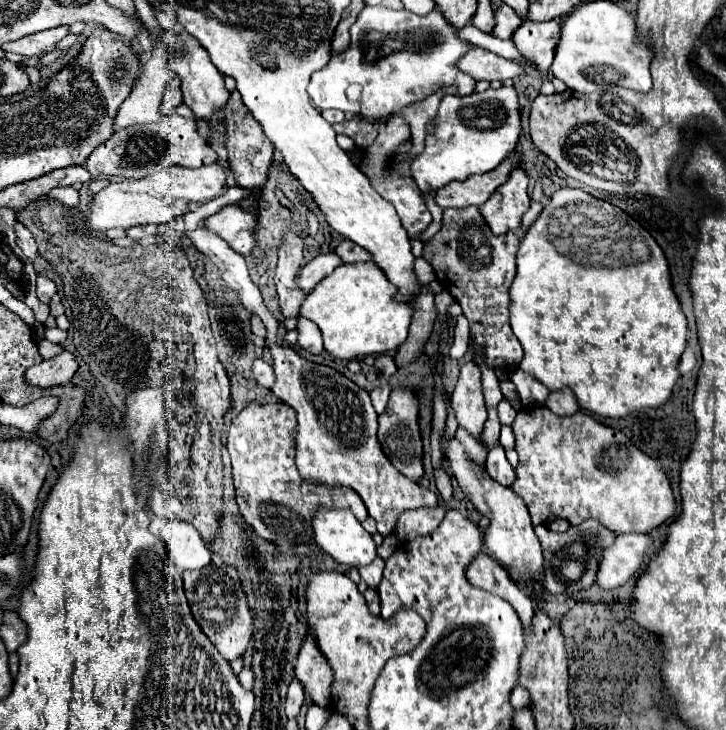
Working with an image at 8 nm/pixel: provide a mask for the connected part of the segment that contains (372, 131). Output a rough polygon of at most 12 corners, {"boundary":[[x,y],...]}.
{"boundary":[[363,116],[333,124],[335,132],[347,134],[358,147],[373,144],[377,122]]}

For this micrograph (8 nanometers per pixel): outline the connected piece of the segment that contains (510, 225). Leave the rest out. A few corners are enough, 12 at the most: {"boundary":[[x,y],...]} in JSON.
{"boundary":[[511,172],[479,210],[491,232],[521,228],[527,174]]}

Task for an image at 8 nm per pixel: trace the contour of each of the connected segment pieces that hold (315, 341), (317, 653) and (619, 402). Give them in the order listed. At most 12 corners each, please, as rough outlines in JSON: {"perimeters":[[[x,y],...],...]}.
{"perimeters":[[[307,318],[297,322],[297,344],[311,354],[323,352],[319,326]],[[313,634],[299,650],[295,676],[319,706],[331,704],[333,668]],[[561,188],[521,236],[523,372],[657,408],[687,318],[655,238]]]}

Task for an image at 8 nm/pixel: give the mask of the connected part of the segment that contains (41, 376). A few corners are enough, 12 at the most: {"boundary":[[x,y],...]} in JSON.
{"boundary":[[69,350],[27,370],[27,382],[69,384],[77,360]]}

